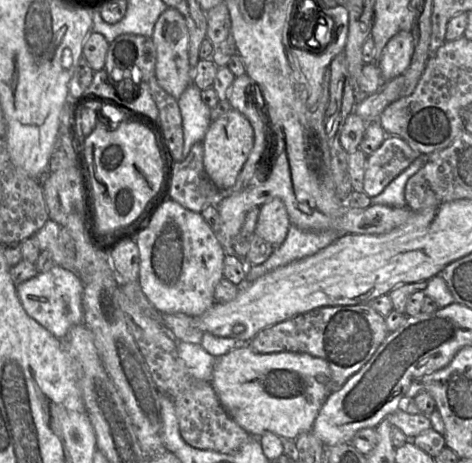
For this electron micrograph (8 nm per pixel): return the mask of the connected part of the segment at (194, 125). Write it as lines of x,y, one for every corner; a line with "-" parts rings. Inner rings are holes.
191,83
177,100
184,135
182,160
187,158
195,143
203,142
212,123
211,108
203,102
201,93
202,91
194,83

